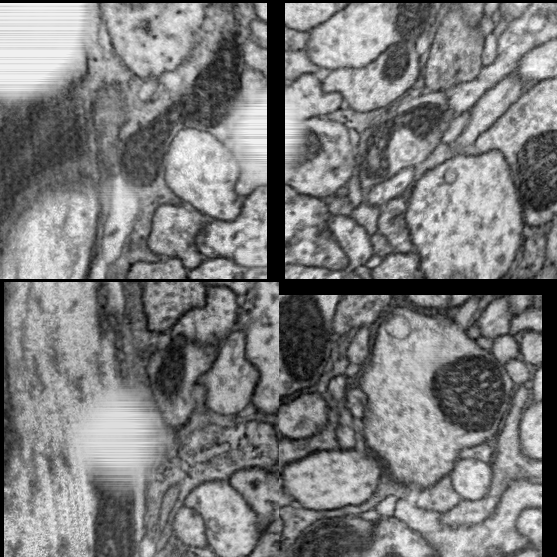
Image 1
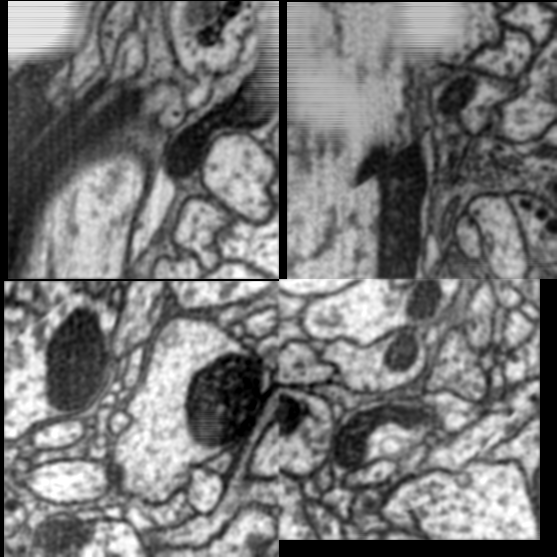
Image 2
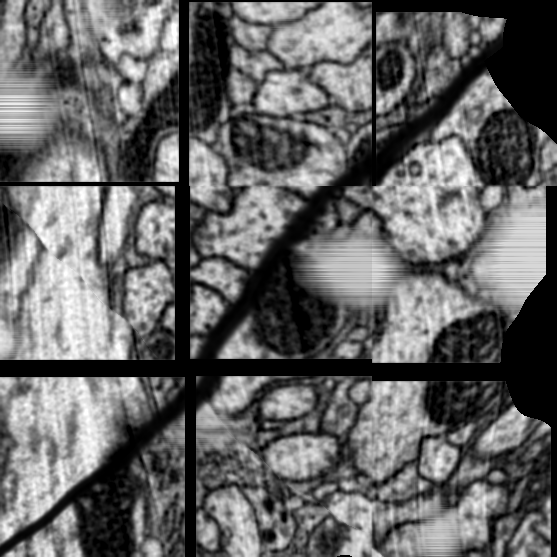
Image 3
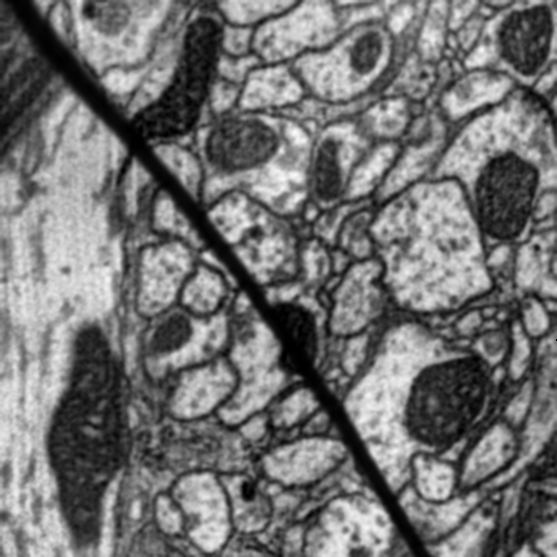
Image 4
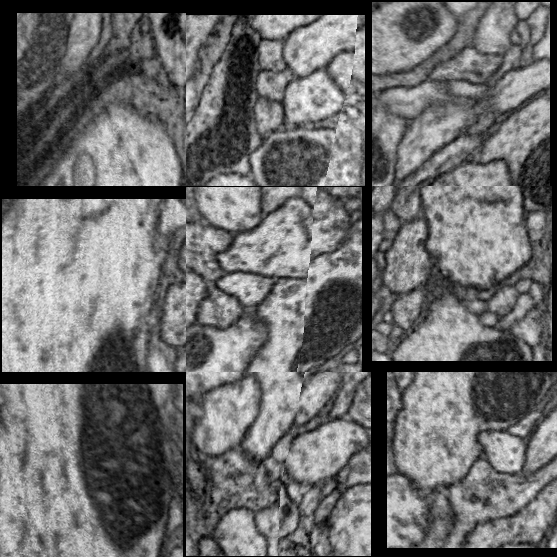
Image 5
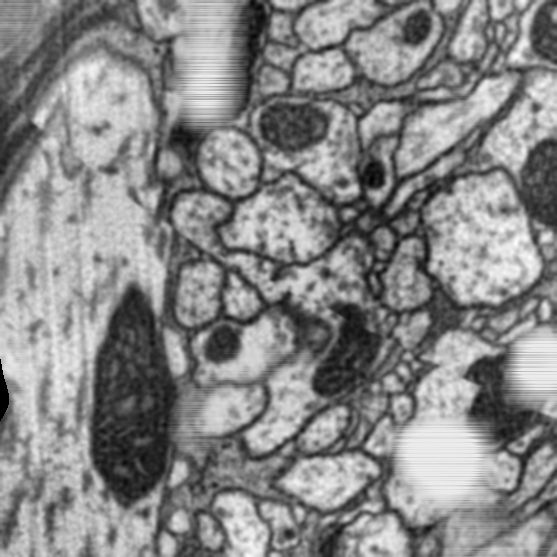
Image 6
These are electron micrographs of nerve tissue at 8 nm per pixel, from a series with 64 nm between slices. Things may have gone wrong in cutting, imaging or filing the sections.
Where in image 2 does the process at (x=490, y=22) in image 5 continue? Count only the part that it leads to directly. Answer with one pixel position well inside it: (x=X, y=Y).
(x=479, y=316)

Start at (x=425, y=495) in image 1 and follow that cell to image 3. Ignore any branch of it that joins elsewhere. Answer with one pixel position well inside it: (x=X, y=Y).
(x=406, y=485)

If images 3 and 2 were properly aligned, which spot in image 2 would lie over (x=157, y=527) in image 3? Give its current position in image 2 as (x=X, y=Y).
(x=437, y=226)

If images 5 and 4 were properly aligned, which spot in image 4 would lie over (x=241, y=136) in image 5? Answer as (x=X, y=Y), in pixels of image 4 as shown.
(x=189, y=112)

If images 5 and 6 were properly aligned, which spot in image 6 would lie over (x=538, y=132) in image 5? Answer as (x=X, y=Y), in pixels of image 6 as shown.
(x=531, y=138)

